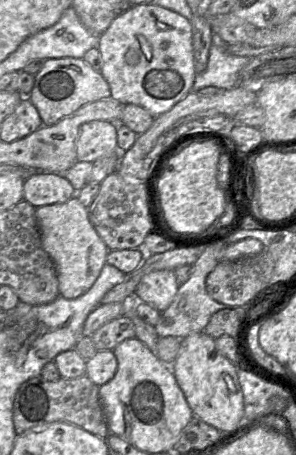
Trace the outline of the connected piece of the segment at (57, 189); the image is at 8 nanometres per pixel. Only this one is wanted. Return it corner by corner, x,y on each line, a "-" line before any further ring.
35,173
27,177
23,184
23,199
35,208
65,203
75,195
72,184
60,173

